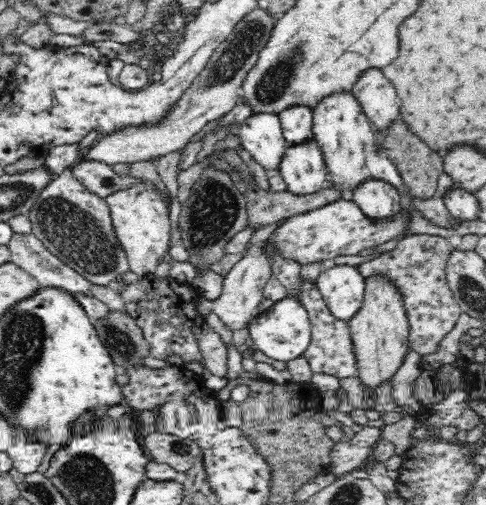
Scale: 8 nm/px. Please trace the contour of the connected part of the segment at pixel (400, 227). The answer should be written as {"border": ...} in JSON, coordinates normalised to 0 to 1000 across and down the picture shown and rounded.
{"border":[[[724,392],[695,394],[689,400],[640,414],[632,420],[595,430],[580,446],[572,446],[558,465],[535,481],[535,491],[553,517],[572,501],[580,513],[605,517],[613,525],[663,521],[687,509],[739,505],[741,497],[774,489],[819,465],[831,465],[837,450],[837,426],[819,422],[796,444],[770,444],[733,406]]]}

